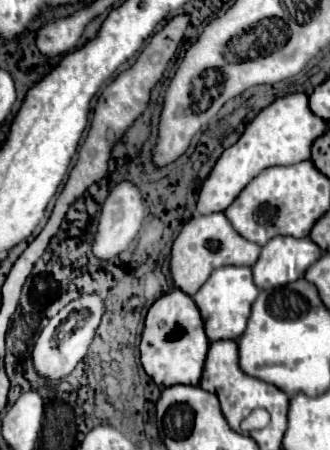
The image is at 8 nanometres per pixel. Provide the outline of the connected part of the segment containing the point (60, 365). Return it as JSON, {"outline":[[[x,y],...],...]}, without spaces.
{"outline":[[[83,293],[79,299],[67,303],[55,317],[51,317],[33,349],[33,367],[37,369],[37,373],[49,379],[63,379],[65,375],[69,375],[75,369],[75,365],[87,355],[103,315],[103,299],[97,293]]]}

